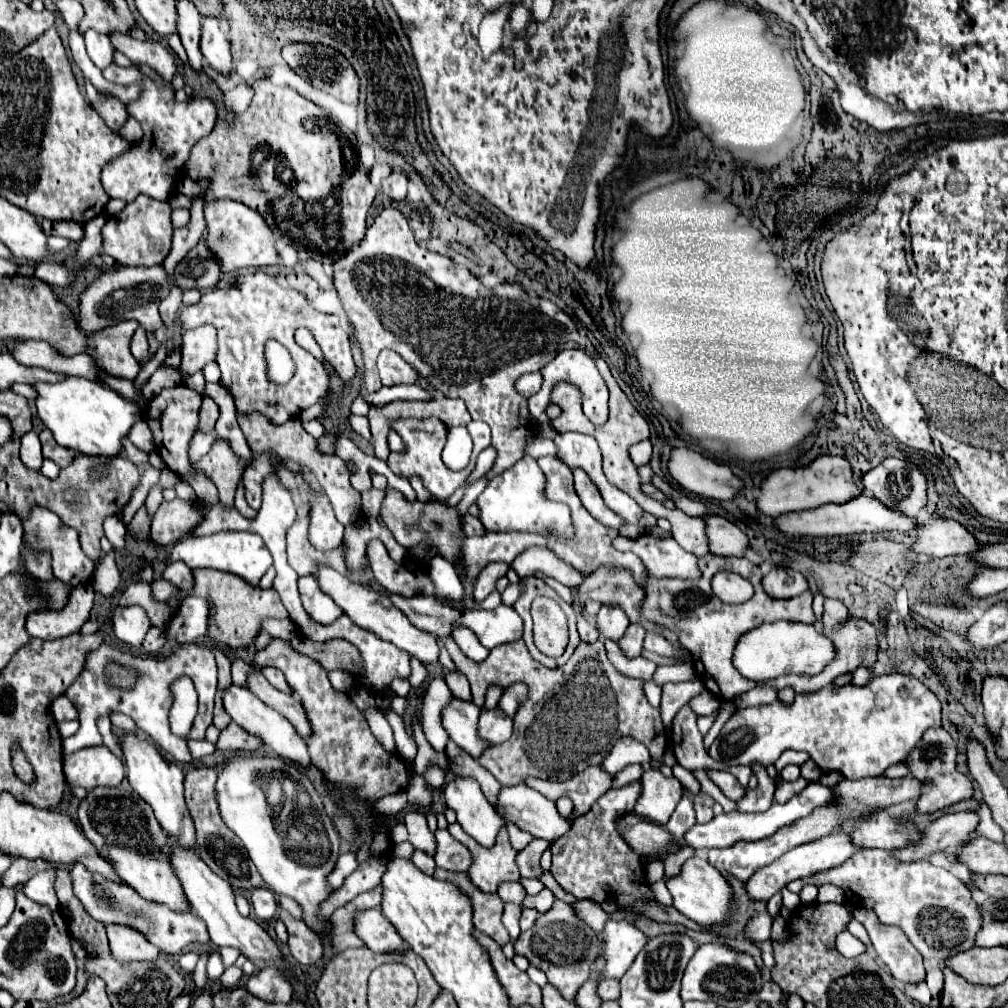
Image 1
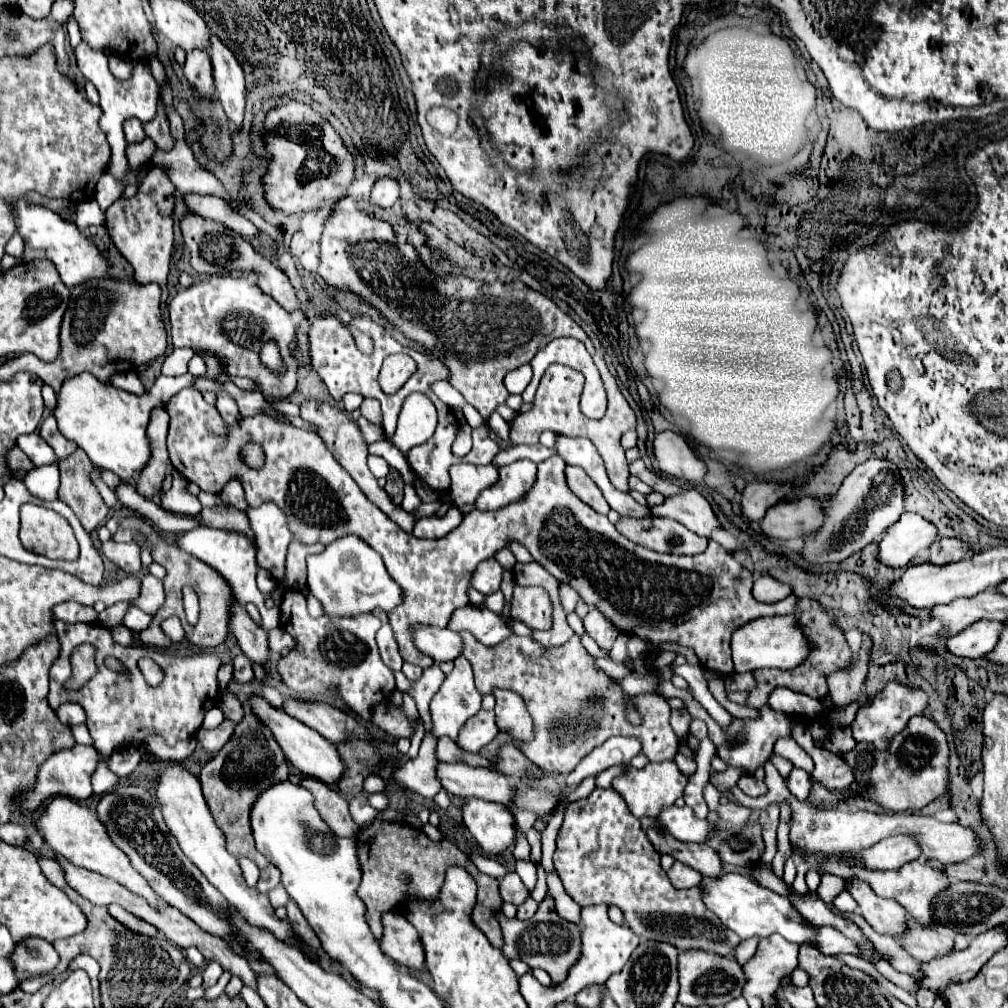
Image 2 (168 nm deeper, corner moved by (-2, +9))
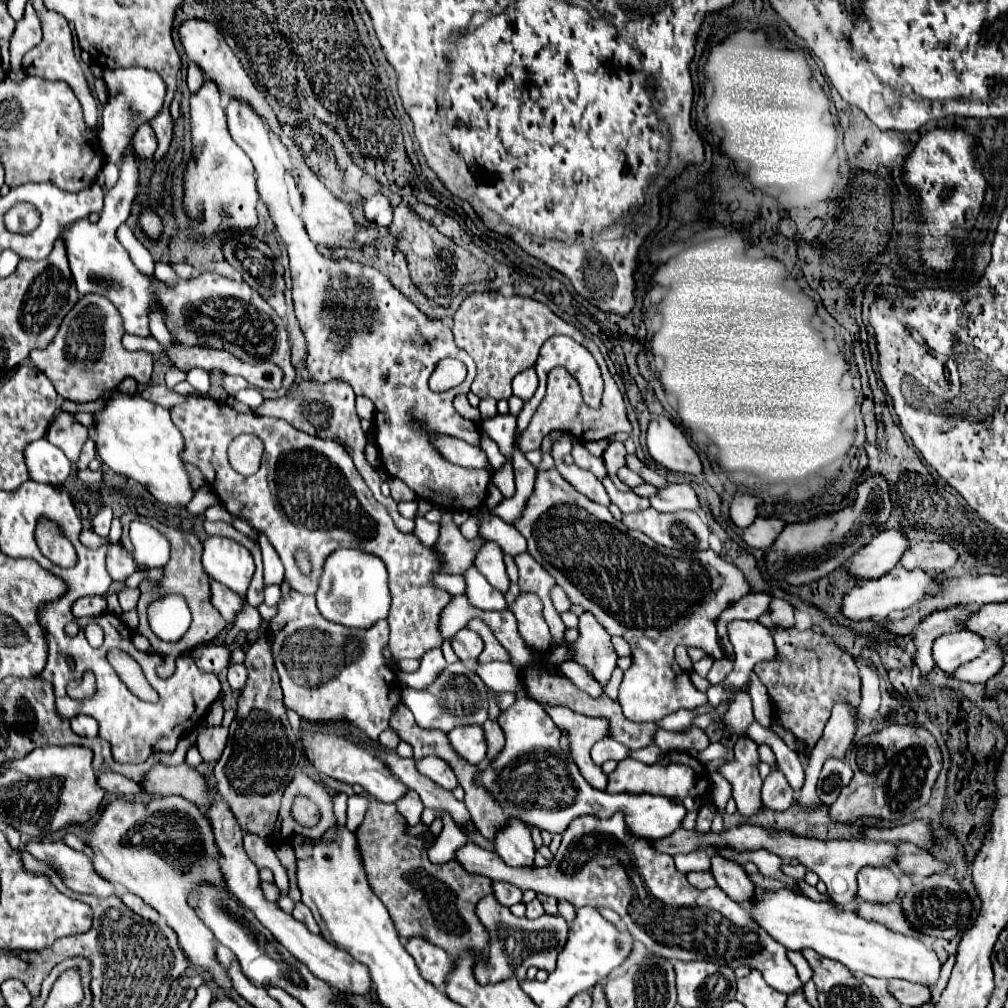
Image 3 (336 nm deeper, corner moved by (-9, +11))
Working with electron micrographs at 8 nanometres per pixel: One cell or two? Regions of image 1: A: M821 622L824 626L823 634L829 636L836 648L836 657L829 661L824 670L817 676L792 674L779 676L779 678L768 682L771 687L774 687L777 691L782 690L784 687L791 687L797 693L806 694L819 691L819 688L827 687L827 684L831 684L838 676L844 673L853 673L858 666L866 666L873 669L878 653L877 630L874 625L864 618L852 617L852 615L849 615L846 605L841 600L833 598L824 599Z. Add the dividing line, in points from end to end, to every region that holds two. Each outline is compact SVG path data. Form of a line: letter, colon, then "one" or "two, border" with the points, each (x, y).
A: two, border (849, 615), (830, 632), (830, 635)

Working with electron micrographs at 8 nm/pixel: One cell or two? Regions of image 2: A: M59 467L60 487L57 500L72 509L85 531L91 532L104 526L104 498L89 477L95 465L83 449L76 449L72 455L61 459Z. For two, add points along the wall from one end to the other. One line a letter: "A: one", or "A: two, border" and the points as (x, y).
A: one

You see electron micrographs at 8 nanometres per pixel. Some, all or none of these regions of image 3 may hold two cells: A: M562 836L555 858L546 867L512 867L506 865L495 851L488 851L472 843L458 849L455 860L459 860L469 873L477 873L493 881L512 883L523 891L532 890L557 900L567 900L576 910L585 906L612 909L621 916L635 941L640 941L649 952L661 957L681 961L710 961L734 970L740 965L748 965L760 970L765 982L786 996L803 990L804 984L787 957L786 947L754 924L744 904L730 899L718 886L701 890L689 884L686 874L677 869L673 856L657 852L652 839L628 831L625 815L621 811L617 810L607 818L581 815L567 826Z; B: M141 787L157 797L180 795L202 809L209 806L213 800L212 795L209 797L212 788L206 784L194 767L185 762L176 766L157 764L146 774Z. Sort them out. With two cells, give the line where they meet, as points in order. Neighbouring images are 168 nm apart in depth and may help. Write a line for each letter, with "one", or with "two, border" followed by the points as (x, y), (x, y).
A: one
B: one

